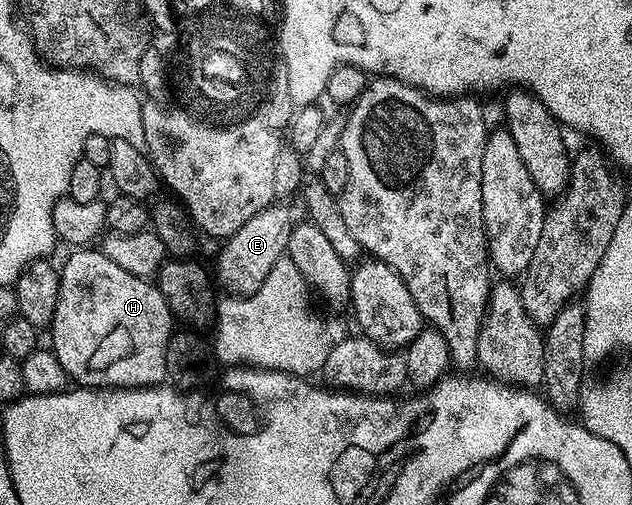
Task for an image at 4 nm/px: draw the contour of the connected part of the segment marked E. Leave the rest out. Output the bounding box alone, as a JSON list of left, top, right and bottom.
[213,196,307,295]

